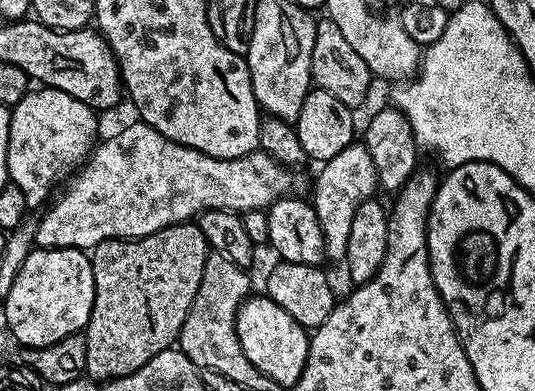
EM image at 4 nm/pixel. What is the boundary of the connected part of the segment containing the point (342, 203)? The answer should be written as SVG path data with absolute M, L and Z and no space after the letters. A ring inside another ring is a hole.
M352 142L349 146L345 146L341 154L333 154L333 158L326 160L320 168L323 169L320 170L319 177L313 180L313 188L315 184L313 207L321 222L321 232L325 234L325 257L328 261L343 262L346 261L349 250L349 229L353 227L353 214L357 214L357 206L361 206L361 202L372 199L379 188L377 170L373 166L373 158L369 156L369 150L361 142Z

